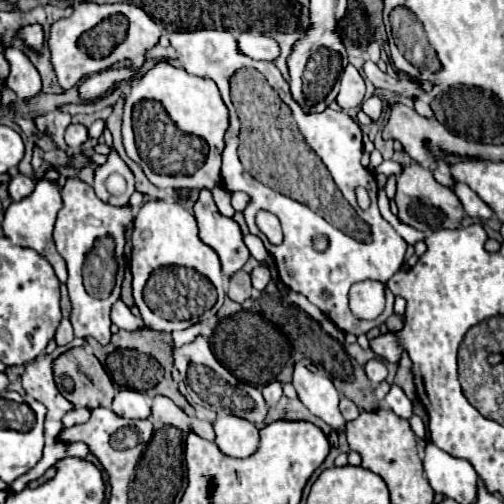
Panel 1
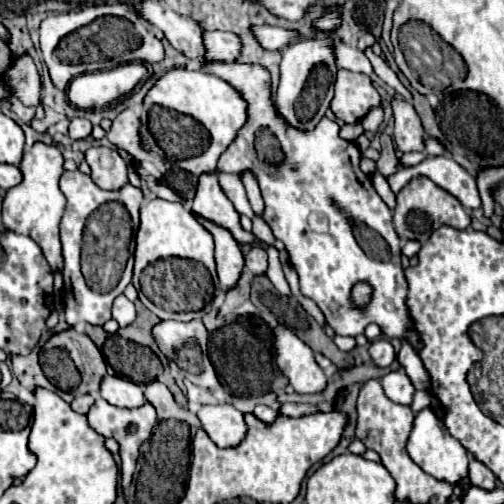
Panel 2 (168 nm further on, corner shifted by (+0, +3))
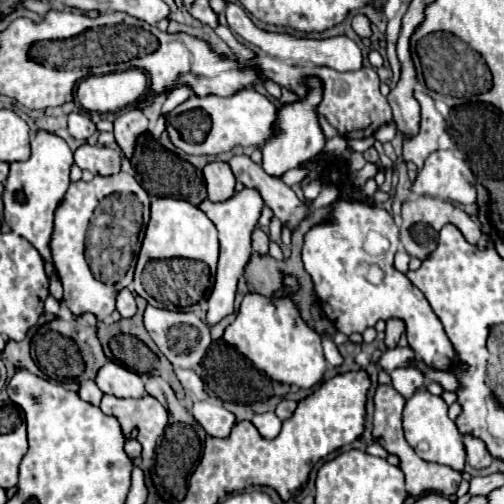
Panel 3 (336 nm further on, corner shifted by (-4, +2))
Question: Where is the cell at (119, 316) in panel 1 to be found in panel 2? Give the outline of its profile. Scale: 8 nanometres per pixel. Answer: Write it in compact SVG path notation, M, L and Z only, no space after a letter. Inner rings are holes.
M120 294L120 296L114 300L112 318L114 318L120 326L128 326L128 324L134 322L134 318L136 318L136 308L134 308L134 304L132 304L124 294Z

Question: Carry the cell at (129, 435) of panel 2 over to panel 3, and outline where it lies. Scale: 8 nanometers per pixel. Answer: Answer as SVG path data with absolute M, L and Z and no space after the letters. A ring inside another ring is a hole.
M104 395L100 409L104 413L118 417L122 423L126 439L130 439L132 431L138 431L136 441L142 443L142 459L155 456L159 437L164 435L168 425L168 411L156 401L152 395L144 395L140 399L122 399L114 395Z

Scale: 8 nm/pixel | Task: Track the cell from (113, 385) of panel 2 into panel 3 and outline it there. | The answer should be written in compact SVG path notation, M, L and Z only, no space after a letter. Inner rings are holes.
M112 359L98 369L96 385L102 393L112 393L116 397L144 397L146 393L142 377Z

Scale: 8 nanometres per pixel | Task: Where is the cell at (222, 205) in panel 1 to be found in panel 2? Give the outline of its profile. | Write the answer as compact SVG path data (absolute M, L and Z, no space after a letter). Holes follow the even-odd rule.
M220 172L218 174L218 180L220 180L220 186L224 190L224 194L228 196L228 200L232 202L232 206L236 208L238 214L246 214L246 216L254 216L250 204L248 204L248 198L244 194L244 186L242 186L242 180L236 176L236 174L224 174Z

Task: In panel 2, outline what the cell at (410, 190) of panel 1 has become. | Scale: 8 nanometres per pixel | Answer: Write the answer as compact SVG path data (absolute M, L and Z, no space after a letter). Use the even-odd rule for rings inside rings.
M416 176L396 194L394 226L396 226L396 232L400 238L418 240L424 244L428 240L428 236L440 226L452 226L456 230L468 228L470 226L470 214L450 192L444 192L440 186L436 186L426 176Z

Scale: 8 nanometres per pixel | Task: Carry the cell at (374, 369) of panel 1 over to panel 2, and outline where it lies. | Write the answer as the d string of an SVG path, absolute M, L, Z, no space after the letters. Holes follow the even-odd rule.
M374 340L374 342L370 344L368 352L370 352L372 362L374 362L376 366L380 366L380 368L388 368L388 366L394 362L394 358L396 358L394 346L392 346L388 340Z

